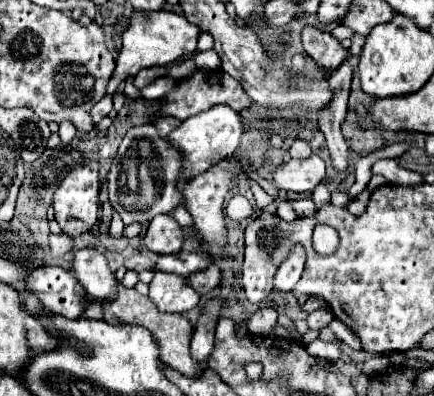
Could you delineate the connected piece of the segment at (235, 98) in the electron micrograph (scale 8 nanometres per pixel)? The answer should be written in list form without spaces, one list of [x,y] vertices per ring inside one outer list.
[[[199,71],[199,75],[191,75],[185,81],[181,81],[179,89],[167,93],[165,99],[167,101],[165,101],[163,109],[159,111],[159,115],[173,115],[177,119],[187,119],[191,115],[203,113],[203,111],[207,111],[207,109],[211,109],[213,105],[219,105],[219,103],[229,105],[235,111],[243,111],[245,107],[251,105],[251,99],[247,97],[247,93],[239,85],[239,81],[235,81],[231,75],[227,75],[223,71],[215,71],[215,73],[203,73],[203,71]]]

